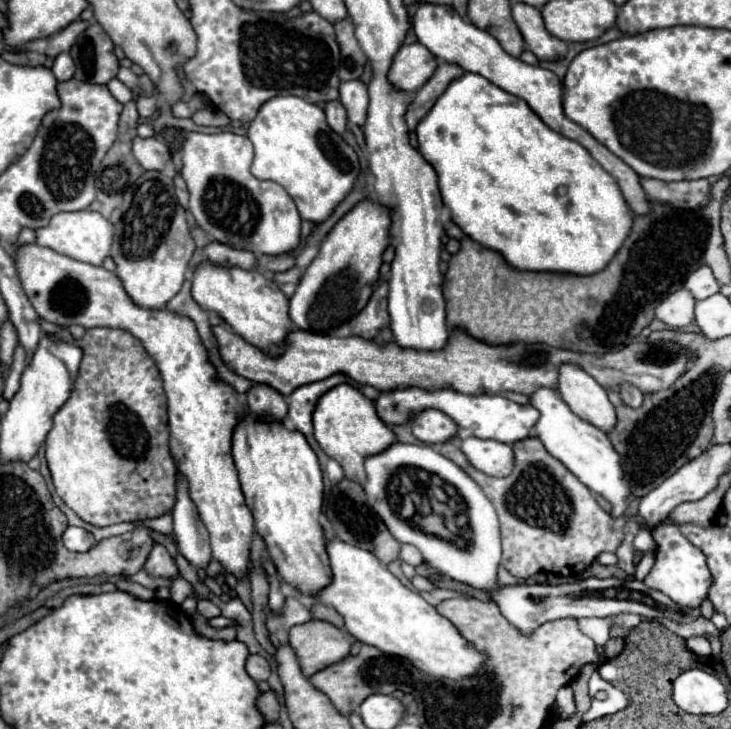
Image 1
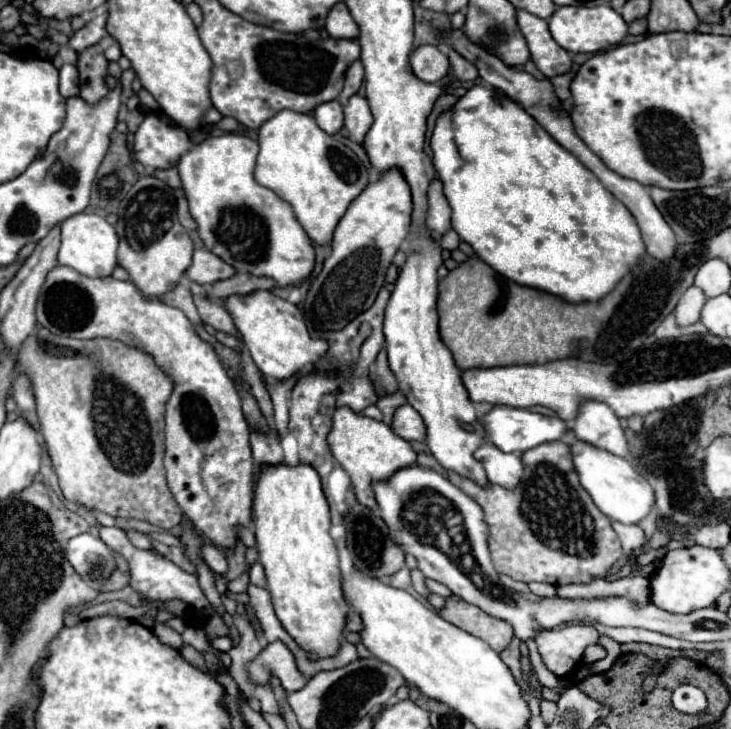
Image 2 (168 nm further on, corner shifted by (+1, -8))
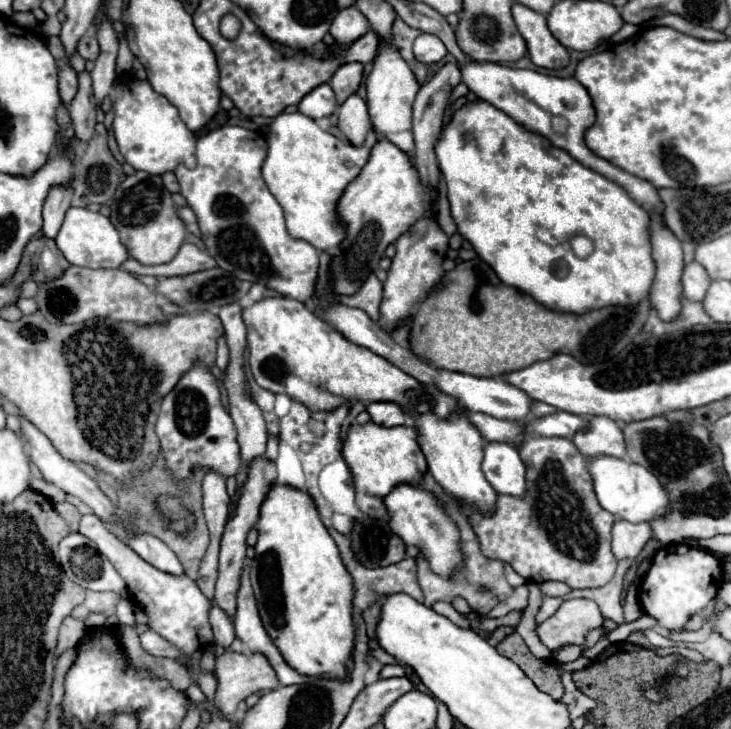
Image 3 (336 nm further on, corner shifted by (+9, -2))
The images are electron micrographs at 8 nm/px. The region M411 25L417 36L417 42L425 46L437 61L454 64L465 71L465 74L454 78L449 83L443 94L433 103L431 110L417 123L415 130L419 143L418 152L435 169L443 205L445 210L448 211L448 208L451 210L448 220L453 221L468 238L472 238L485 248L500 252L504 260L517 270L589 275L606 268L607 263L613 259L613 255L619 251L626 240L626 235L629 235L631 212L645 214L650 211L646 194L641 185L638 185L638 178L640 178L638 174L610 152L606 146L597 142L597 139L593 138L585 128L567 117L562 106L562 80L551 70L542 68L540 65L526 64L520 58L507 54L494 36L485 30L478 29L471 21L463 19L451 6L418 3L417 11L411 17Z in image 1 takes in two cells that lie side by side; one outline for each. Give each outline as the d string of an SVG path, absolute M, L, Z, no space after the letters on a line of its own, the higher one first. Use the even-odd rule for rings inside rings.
M418 3L417 11L411 17L411 25L415 36L417 36L417 42L425 46L437 61L459 66L465 73L479 74L479 76L483 76L483 78L486 78L495 86L499 86L505 92L522 98L530 106L531 110L545 122L546 126L571 140L579 142L601 164L602 168L613 177L613 181L617 182L631 212L645 214L650 211L650 205L646 201L646 194L641 185L638 185L638 178L640 178L638 174L610 152L606 146L597 142L597 139L593 138L585 128L570 120L564 113L562 106L562 80L551 70L542 68L540 65L526 64L520 58L507 54L494 36L491 36L485 30L478 29L471 21L463 19L451 6Z
M465 73L454 78L443 94L433 103L427 115L417 123L415 132L417 132L417 142L419 143L418 152L435 169L443 205L445 210L448 211L448 208L451 210L451 216L448 217L448 220L453 221L468 238L472 238L485 248L500 252L504 260L517 270L564 272L580 275L596 274L607 267L607 263L613 259L613 255L619 251L622 243L626 240L626 235L629 235L631 211L627 201L625 201L617 182L613 181L613 177L589 154L589 151L583 148L579 142L546 126L545 122L531 110L525 100L505 92L479 74Z

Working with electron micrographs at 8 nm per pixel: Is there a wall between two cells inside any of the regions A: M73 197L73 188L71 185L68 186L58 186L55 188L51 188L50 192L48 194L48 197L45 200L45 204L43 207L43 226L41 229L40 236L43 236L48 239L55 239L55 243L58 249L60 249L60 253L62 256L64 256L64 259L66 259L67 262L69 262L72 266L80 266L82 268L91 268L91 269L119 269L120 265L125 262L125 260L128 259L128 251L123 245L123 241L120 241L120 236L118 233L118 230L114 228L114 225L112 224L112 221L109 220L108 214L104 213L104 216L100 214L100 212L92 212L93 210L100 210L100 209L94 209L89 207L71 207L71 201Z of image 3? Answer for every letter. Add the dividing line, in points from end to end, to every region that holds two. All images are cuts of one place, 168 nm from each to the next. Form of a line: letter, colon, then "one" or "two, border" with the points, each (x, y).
A: two, border (71, 207), (65, 212), (55, 238)

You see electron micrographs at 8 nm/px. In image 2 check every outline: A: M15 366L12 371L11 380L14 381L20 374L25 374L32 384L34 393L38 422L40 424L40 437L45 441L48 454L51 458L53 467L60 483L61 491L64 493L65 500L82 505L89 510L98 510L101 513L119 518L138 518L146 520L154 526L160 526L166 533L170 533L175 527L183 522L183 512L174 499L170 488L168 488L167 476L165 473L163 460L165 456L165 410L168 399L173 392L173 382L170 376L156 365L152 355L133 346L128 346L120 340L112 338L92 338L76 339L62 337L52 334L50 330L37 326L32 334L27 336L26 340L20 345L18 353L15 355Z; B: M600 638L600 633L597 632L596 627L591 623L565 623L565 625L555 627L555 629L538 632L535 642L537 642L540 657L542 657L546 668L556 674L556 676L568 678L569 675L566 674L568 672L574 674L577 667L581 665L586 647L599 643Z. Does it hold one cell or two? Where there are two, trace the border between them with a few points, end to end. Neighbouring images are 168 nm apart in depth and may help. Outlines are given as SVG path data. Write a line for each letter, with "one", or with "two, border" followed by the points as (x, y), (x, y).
A: one
B: one

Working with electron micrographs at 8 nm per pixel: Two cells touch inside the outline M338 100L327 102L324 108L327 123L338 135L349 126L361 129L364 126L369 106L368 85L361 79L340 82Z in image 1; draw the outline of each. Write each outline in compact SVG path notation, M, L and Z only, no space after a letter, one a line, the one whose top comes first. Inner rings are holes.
M361 79L340 82L338 101L345 107L349 125L357 129L364 126L369 106L368 85Z
M338 100L327 102L324 108L327 123L333 131L338 135L345 133L346 129L349 128L347 113L345 107L342 106Z

